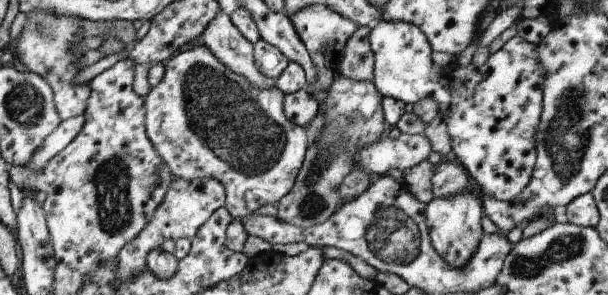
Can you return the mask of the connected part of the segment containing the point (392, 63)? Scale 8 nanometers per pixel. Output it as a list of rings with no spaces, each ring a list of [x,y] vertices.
[[[378,21],[377,23],[374,23],[373,26],[370,26],[367,40],[369,40],[369,46],[374,60],[372,84],[375,86],[377,92],[379,92],[382,97],[390,97],[394,100],[399,100],[403,104],[414,104],[419,100],[427,98],[435,100],[435,102],[439,104],[439,113],[445,116],[449,142],[451,142],[450,157],[452,157],[452,159],[466,171],[468,178],[476,187],[478,193],[489,194],[489,196],[493,196],[496,200],[503,201],[513,200],[513,198],[516,198],[517,194],[520,194],[521,190],[527,186],[527,182],[531,180],[536,160],[535,138],[533,138],[533,134],[535,134],[535,128],[537,128],[537,124],[539,124],[539,116],[541,116],[541,88],[543,88],[543,74],[545,74],[545,72],[539,68],[535,45],[529,44],[529,42],[526,42],[523,38],[519,38],[519,36],[516,35],[507,40],[507,42],[503,44],[497,52],[490,54],[485,64],[481,64],[481,66],[477,66],[477,68],[472,66],[470,63],[467,64],[467,66],[457,66],[452,74],[445,74],[445,72],[442,72],[441,68],[433,66],[433,62],[431,62],[429,58],[431,52],[429,44],[427,43],[425,36],[419,31],[419,28],[413,24],[400,21]]]

